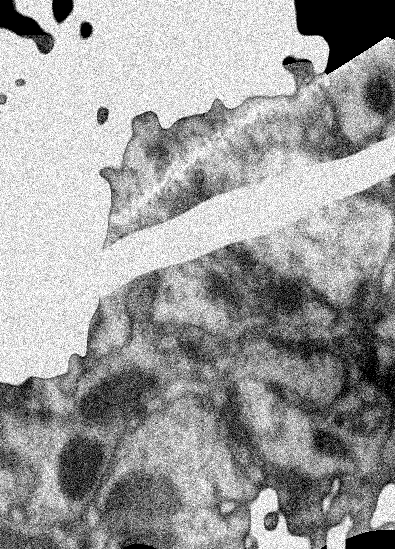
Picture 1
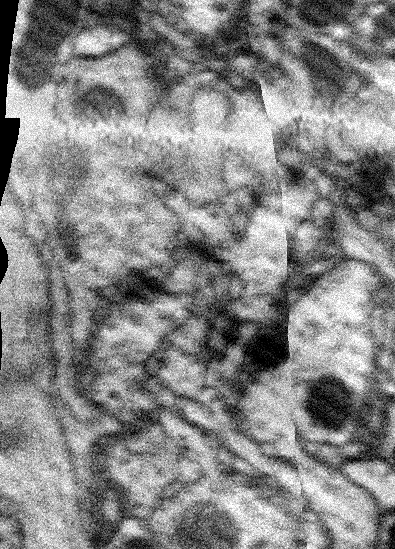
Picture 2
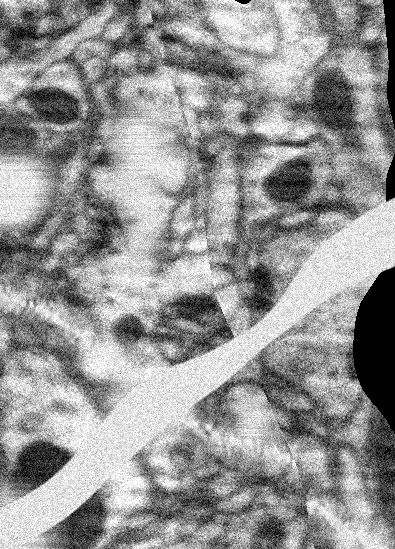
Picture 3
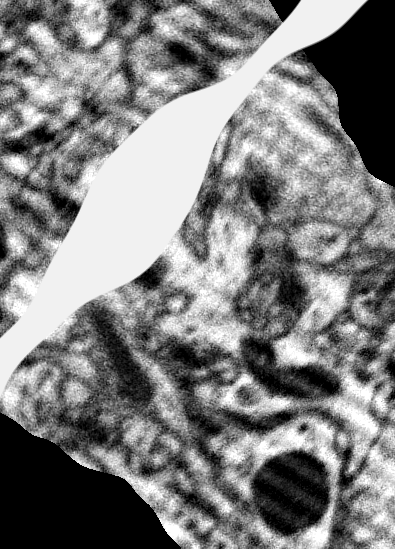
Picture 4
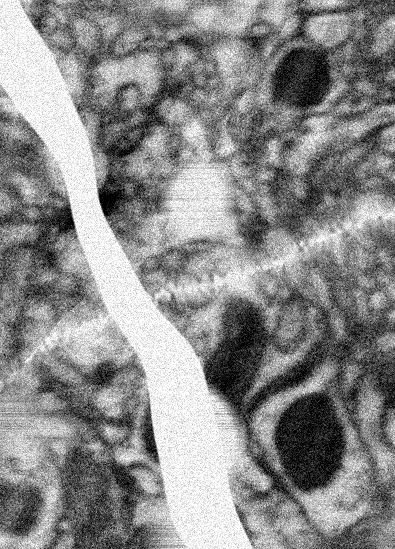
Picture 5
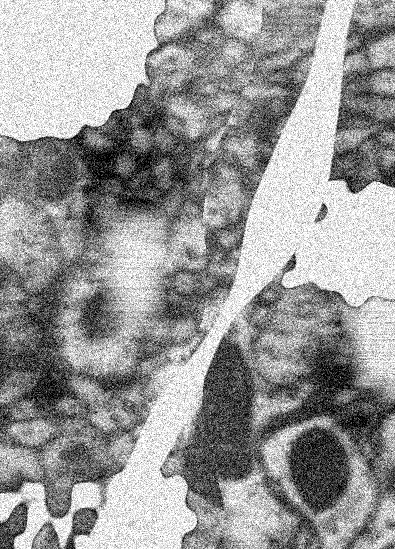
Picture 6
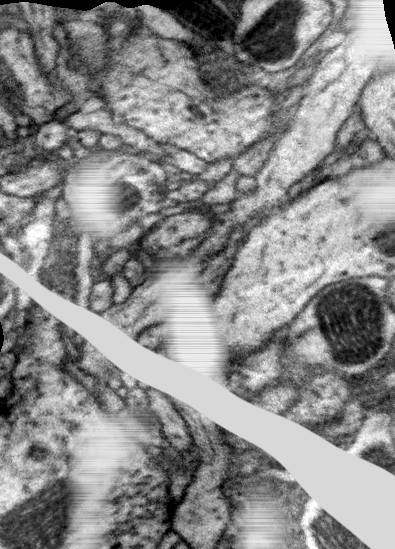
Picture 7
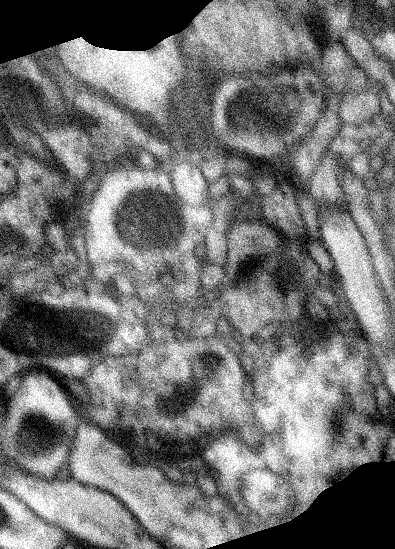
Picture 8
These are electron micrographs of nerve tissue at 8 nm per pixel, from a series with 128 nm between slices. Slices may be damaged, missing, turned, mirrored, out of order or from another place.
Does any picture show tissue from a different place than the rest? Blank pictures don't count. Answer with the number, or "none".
7

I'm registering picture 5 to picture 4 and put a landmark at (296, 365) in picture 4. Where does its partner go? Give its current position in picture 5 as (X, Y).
(221, 344)

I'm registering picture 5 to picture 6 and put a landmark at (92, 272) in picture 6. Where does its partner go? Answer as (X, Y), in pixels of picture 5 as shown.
(27, 293)

